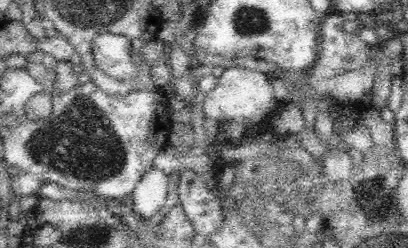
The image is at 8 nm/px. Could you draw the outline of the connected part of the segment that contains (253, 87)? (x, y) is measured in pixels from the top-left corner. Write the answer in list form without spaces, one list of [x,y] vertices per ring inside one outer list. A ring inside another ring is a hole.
[[[234,66],[226,67],[222,75],[218,77],[216,86],[205,97],[203,111],[205,116],[220,122],[224,120],[232,122],[233,120],[234,122],[245,122],[245,124],[254,124],[252,118],[256,114],[260,116],[260,113],[264,112],[264,124],[260,126],[260,130],[262,130],[262,128],[268,126],[268,122],[274,118],[276,112],[282,106],[284,106],[284,103],[275,103],[274,89],[268,74],[245,67]]]

